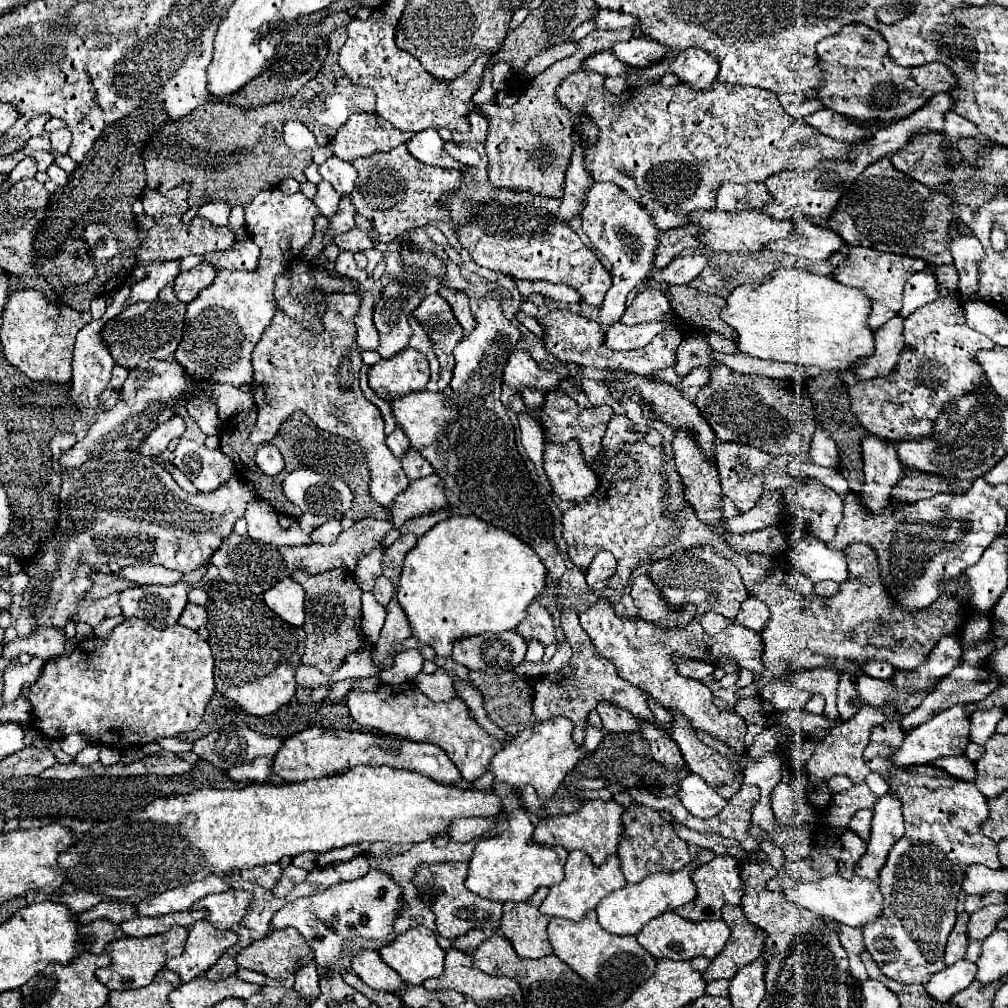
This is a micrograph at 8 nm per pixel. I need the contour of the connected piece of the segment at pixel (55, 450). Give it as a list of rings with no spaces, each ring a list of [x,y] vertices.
[[[58,432],[56,436],[52,436],[50,450],[52,450],[52,468],[54,468],[56,474],[62,472],[62,468],[60,468],[60,456],[62,456],[62,452],[68,452],[74,444],[76,444],[76,436],[74,434],[60,434]]]

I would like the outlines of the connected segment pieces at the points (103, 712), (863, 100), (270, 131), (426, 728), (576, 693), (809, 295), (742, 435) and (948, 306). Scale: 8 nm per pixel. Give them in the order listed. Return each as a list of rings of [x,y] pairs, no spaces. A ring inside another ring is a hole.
[[[126,618],[114,628],[106,642],[92,636],[76,644],[76,650],[70,656],[54,656],[46,662],[30,692],[32,718],[38,718],[32,720],[32,724],[46,738],[64,738],[70,732],[86,732],[90,740],[114,748],[128,748],[156,742],[162,736],[190,732],[200,724],[204,710],[214,694],[212,668],[214,658],[210,644],[202,640],[194,630],[188,630],[180,624],[156,630],[144,620]]]
[[[866,24],[844,26],[838,34],[824,38],[816,46],[824,68],[824,80],[818,86],[826,108],[848,118],[876,126],[888,126],[922,108],[932,94],[948,92],[954,86],[952,72],[940,62],[928,62],[916,68],[904,68],[890,60],[886,40]]]
[[[336,38],[316,78],[292,98],[252,110],[242,110],[228,102],[206,102],[192,114],[162,126],[150,138],[144,152],[148,186],[164,194],[178,184],[190,184],[190,207],[212,201],[228,202],[234,208],[248,206],[260,190],[276,188],[282,180],[294,178],[306,182],[304,168],[312,158],[306,152],[294,152],[286,146],[282,136],[284,124],[290,120],[304,124],[314,132],[318,146],[326,146],[352,114],[374,112],[374,90],[352,84],[350,76],[338,64],[338,52]]]
[[[414,684],[381,685],[378,690],[348,692],[350,716],[364,728],[376,728],[388,734],[402,736],[414,742],[430,742],[440,746],[450,760],[460,770],[462,778],[474,782],[486,772],[490,756],[502,750],[502,744],[484,732],[484,728],[470,716],[470,710],[462,698],[452,698],[448,702],[434,702]],[[398,690],[398,692],[396,692]]]
[[[574,610],[562,612],[562,628],[564,628],[564,634],[566,634],[574,654],[572,654],[572,660],[560,672],[546,674],[546,676],[542,676],[542,684],[536,684],[536,692],[532,694],[532,702],[534,702],[532,708],[534,708],[536,720],[546,722],[546,720],[552,720],[558,716],[566,716],[574,724],[574,742],[576,744],[582,744],[586,716],[590,714],[590,710],[596,708],[598,700],[608,700],[608,702],[632,712],[638,720],[656,722],[654,714],[650,712],[650,708],[646,704],[642,690],[638,686],[632,686],[630,682],[622,680],[618,676],[614,664],[610,664],[610,660],[606,660],[604,656],[596,654],[592,640],[586,636],[586,632],[580,626],[578,612],[574,612]]]
[[[780,268],[764,282],[750,282],[734,288],[726,298],[720,316],[736,330],[738,350],[744,354],[776,362],[816,366],[820,370],[846,370],[858,358],[874,354],[874,334],[866,328],[866,312],[866,296],[860,290],[806,270]]]
[[[686,338],[676,350],[675,371],[681,377],[688,375],[694,368],[700,366],[710,366],[710,380],[700,388],[698,398],[694,404],[698,406],[700,414],[706,418],[706,422],[712,426],[714,434],[722,442],[736,442],[736,444],[748,444],[754,448],[760,448],[768,454],[776,450],[778,454],[786,454],[790,447],[807,447],[809,452],[810,440],[814,434],[814,406],[810,402],[810,396],[806,392],[806,386],[802,380],[786,378],[786,380],[774,380],[766,376],[756,376],[756,374],[740,374],[724,366],[722,362],[712,358],[712,348],[704,338]]]
[[[932,266],[942,286],[942,300],[920,306],[904,318],[904,348],[894,370],[886,376],[858,380],[850,372],[842,372],[850,396],[850,408],[858,422],[872,434],[892,442],[922,440],[932,436],[934,424],[942,410],[958,398],[988,386],[988,376],[976,360],[976,352],[994,342],[974,332],[964,320],[964,308],[958,300],[958,272],[954,266]]]

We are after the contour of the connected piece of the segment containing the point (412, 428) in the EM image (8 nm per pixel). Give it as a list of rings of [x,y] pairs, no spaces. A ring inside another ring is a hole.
[[[492,296],[482,298],[474,314],[476,328],[454,348],[454,376],[442,392],[410,392],[390,400],[396,426],[408,436],[410,446],[420,452],[446,482],[458,500],[478,518],[504,528],[534,548],[548,570],[548,582],[556,582],[566,566],[552,536],[552,518],[530,472],[514,444],[514,426],[500,402],[502,368],[520,340],[520,330],[502,312]]]

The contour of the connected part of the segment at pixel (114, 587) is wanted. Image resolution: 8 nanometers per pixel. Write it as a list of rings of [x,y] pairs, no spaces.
[[[94,574],[94,588],[84,596],[86,600],[96,600],[96,598],[106,598],[110,594],[122,592],[126,588],[136,588],[136,582],[130,582],[118,574]]]

